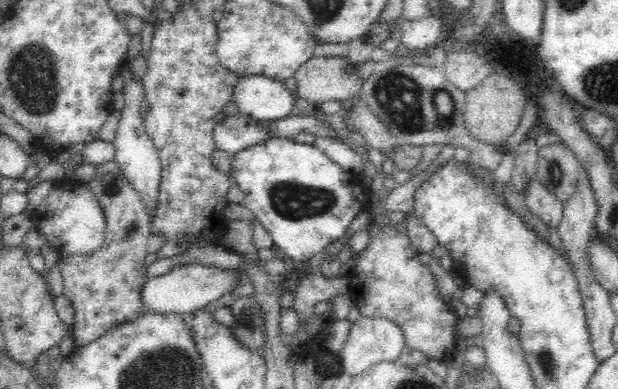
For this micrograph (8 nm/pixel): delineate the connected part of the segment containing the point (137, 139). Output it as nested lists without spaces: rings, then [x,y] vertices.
[[[127,57],[125,66],[121,68],[121,76],[125,81],[123,96],[125,104],[121,109],[121,118],[113,141],[115,147],[114,161],[122,168],[128,183],[138,192],[140,199],[148,212],[150,220],[154,217],[154,207],[158,205],[158,187],[160,187],[160,156],[154,147],[154,142],[148,137],[142,116],[140,116],[140,104],[145,100],[142,79],[134,79],[130,70],[130,57]]]

